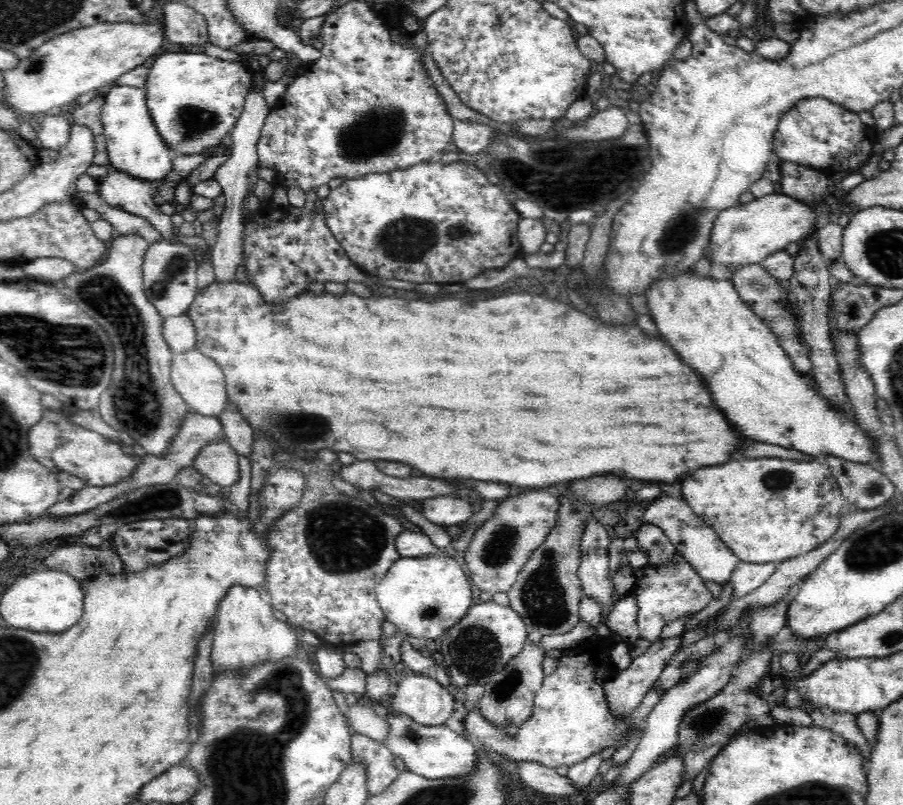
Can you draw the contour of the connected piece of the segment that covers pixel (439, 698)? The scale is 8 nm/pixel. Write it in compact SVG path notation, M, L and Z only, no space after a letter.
M413 673L396 683L386 704L394 713L411 716L428 726L440 726L457 713L452 693L436 679L422 673Z

